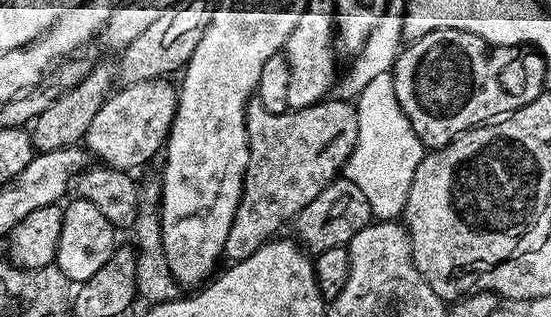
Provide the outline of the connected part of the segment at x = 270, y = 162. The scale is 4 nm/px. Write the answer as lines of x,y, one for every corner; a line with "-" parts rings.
325,99
317,105
293,109
283,113
271,113
260,106
259,100
248,102
246,115
246,135
248,136
248,166
244,176
244,186
238,207
234,211
234,221
230,223
230,235
226,235
224,257
229,262
245,261
254,251
264,246
265,241
275,238
284,224
291,222
318,196
331,181
341,176
345,163
354,151
356,141
362,135
362,121
356,114
352,101

